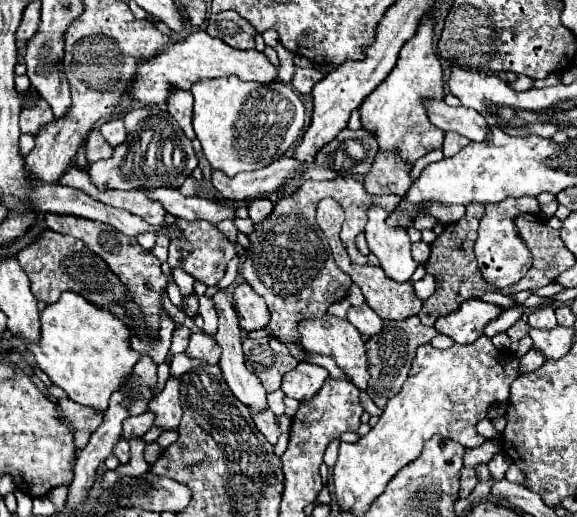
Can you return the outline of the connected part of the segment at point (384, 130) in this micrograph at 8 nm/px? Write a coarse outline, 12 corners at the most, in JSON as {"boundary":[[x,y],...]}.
{"boundary":[[425,18],[361,104],[379,152],[413,164],[443,146],[425,102],[443,72]]}

